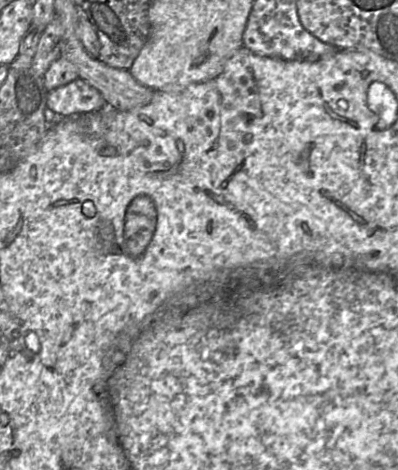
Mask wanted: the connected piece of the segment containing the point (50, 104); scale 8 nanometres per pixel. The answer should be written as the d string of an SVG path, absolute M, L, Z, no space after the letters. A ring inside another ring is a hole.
M81 78L47 92L47 107L59 117L99 111L105 105L102 94Z

